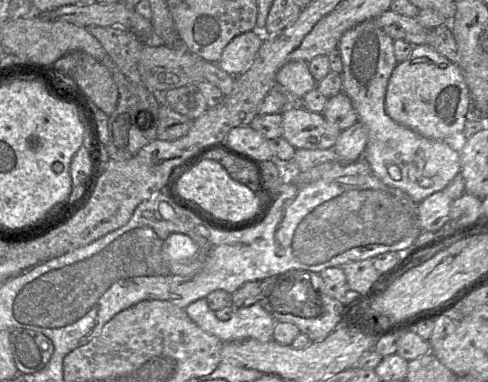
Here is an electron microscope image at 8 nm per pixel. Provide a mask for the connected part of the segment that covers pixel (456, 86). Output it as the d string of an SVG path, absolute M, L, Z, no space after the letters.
M420 44L393 70L385 96L385 111L392 120L425 138L452 141L462 133L472 107L459 66L428 44Z

